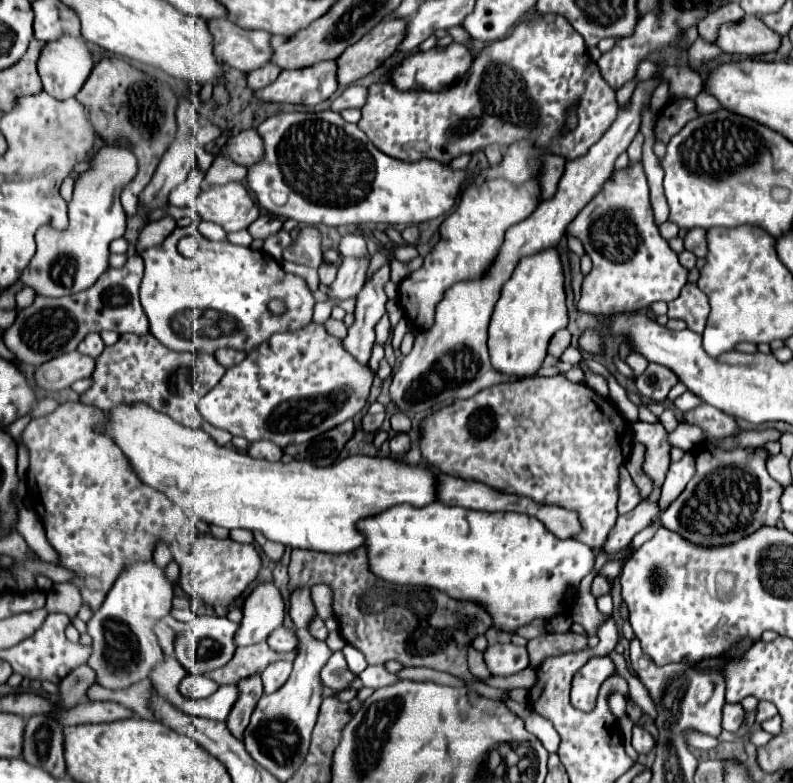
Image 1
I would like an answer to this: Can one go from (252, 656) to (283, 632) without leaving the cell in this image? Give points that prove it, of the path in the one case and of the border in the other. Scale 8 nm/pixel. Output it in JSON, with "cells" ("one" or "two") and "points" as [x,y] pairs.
{"cells":"two","points":[[266,641],[268,647],[270,647],[270,649],[273,652],[276,652],[277,654],[286,654],[290,651],[295,650]]}

